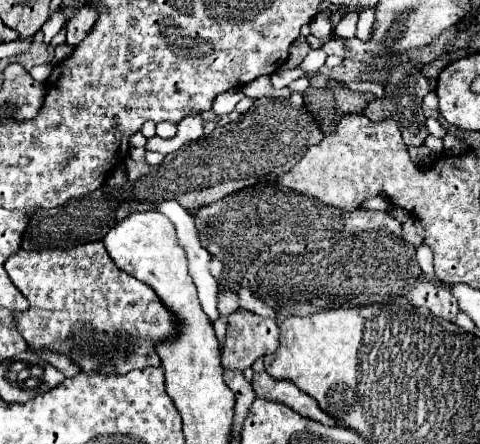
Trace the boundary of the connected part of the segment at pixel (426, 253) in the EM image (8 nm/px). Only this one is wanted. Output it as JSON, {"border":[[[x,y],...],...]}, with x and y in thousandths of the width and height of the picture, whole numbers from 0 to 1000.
{"border":[[[875,550],[875,554],[867,559],[867,586],[871,586],[879,613],[883,613],[900,635],[908,635],[904,604],[900,604],[900,559],[896,559],[892,550]]]}

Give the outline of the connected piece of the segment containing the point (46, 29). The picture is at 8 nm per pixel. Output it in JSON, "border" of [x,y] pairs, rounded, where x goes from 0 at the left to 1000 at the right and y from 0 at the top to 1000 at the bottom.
{"border":[[[125,14],[125,18],[96,45],[96,54],[88,59],[92,95],[96,95],[96,99],[104,99],[104,90],[125,72],[125,63],[133,59],[133,50],[138,50],[138,36],[133,36],[133,18]]]}

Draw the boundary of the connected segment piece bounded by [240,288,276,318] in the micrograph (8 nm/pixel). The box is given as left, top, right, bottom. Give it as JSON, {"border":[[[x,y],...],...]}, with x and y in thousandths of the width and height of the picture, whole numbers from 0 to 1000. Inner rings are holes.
{"border":[[[504,649],[504,658],[500,658],[500,694],[525,698],[529,707],[554,712],[554,716],[571,716],[575,712],[571,694],[563,694],[546,667],[529,662],[525,649]]]}

